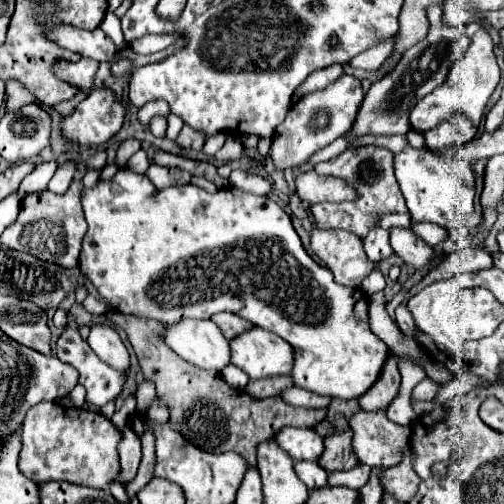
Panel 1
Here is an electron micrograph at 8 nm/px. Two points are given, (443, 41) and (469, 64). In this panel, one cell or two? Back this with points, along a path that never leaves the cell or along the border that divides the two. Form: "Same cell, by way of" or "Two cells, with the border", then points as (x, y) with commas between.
Two cells, with the border (437, 89), (444, 83), (455, 62), (458, 62), (470, 48), (471, 39), (466, 35), (464, 27)

